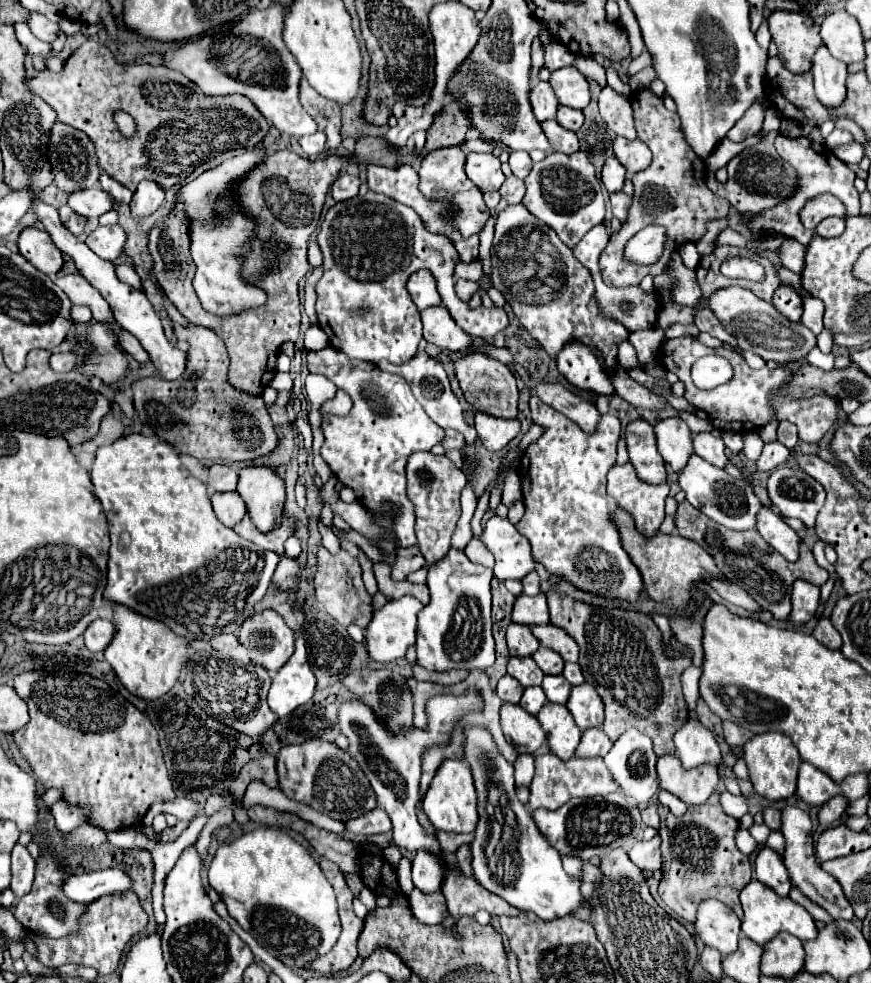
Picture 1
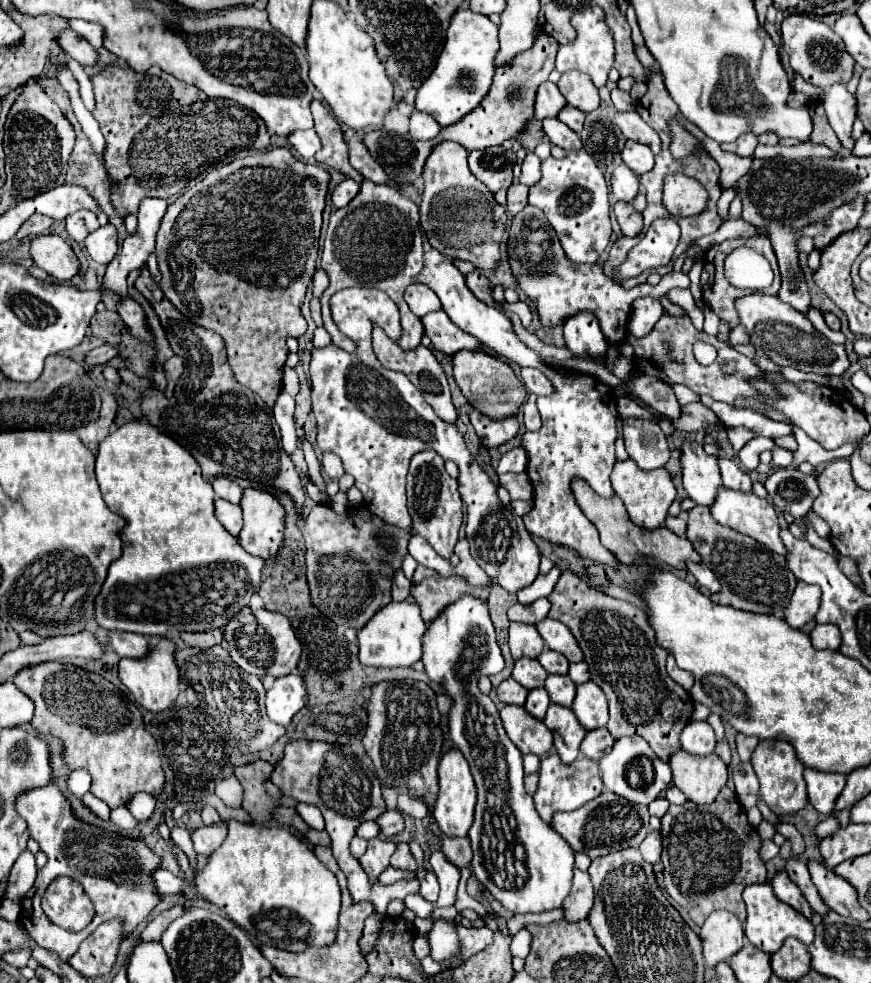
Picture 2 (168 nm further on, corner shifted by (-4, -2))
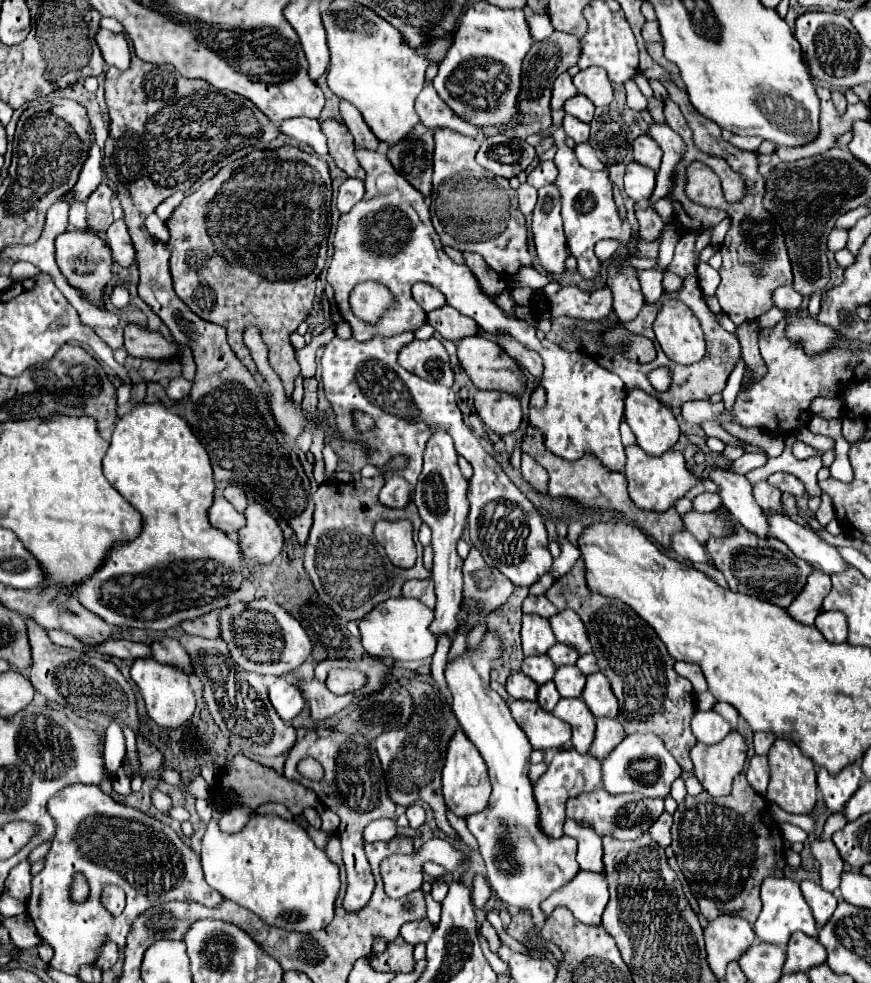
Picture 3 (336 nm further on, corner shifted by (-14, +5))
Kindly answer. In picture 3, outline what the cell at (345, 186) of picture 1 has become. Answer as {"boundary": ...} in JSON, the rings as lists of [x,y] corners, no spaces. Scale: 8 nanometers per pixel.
{"boundary":[[[346,178],[338,192],[338,210],[344,214],[348,208],[352,208],[356,202],[360,202],[364,196],[364,182],[356,178]]]}

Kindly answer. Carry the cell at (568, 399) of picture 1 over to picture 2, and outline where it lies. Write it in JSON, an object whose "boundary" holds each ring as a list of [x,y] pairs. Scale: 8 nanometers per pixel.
{"boundary":[[[522,369],[520,371],[520,379],[524,383],[524,387],[534,393],[534,395],[550,395],[552,387],[550,387],[550,381],[540,373],[540,371],[534,371],[534,369]]]}

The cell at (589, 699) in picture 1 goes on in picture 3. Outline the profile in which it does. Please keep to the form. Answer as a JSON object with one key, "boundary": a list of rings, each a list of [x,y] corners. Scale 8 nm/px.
{"boundary":[[[602,672],[588,676],[582,698],[596,718],[600,718],[600,716],[616,718],[618,716],[618,700],[610,688],[608,678]]]}

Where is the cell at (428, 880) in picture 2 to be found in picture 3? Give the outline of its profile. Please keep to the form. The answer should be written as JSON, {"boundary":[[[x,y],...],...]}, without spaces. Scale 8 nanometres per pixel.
{"boundary":[[[432,880],[432,890],[430,890],[430,894],[432,894],[432,898],[434,898],[436,902],[442,902],[444,896],[446,896],[446,892],[448,892],[448,884],[446,884],[444,880]]]}

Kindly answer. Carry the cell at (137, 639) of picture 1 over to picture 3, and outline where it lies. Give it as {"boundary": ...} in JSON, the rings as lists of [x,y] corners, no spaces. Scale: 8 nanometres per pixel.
{"boundary":[[[144,658],[144,660],[134,660],[134,664],[130,668],[130,678],[140,688],[148,714],[158,726],[176,728],[176,726],[182,726],[186,720],[190,720],[190,716],[196,708],[196,700],[194,700],[190,682],[188,682],[188,678],[190,678],[188,672],[184,672],[182,668],[170,666],[170,664],[160,664],[152,658]]]}

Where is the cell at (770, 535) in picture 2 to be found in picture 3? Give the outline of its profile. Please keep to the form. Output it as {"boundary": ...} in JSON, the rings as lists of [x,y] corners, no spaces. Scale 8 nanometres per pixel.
{"boundary":[[[764,512],[768,520],[768,530],[774,538],[782,540],[792,554],[800,556],[802,560],[810,562],[812,566],[820,568],[826,574],[842,572],[846,570],[846,562],[838,554],[838,550],[824,540],[820,540],[812,530],[792,522],[786,514],[776,512]]]}

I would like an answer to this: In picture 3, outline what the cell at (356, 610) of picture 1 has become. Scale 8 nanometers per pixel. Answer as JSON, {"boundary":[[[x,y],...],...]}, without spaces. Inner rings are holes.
{"boundary":[[[382,476],[360,478],[358,482],[328,482],[314,494],[314,526],[306,540],[304,568],[312,578],[318,596],[346,620],[362,620],[376,604],[388,598],[400,598],[400,588],[410,578],[430,578],[430,570],[422,566],[422,544],[418,542],[418,528],[422,524],[414,504],[396,510],[384,508],[378,500],[378,492],[384,484]],[[406,518],[414,524],[414,540],[418,548],[418,560],[412,568],[402,570],[390,562],[384,548],[374,540],[372,528],[378,520]]]}

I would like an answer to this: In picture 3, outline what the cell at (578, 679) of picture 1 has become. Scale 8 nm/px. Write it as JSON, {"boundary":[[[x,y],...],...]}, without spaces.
{"boundary":[[[584,654],[578,658],[576,666],[588,676],[588,674],[594,674],[598,670],[598,664],[596,664],[596,656],[594,654]]]}

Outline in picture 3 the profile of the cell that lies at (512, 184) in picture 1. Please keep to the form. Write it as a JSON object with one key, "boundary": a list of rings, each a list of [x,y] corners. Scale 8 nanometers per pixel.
{"boundary":[[[528,182],[520,184],[518,188],[518,204],[520,204],[520,212],[526,216],[526,214],[532,214],[534,210],[534,204],[536,204],[536,188],[532,188]]]}

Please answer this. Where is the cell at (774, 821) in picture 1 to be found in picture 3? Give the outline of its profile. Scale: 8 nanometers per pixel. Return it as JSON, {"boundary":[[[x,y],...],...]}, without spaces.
{"boundary":[[[814,840],[810,842],[810,852],[820,862],[822,888],[834,892],[840,884],[840,874],[844,870],[844,862],[838,854],[838,848],[834,846],[832,840]]]}

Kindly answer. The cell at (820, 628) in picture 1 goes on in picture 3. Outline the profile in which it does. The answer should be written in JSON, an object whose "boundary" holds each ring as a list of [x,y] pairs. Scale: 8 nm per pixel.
{"boundary":[[[820,612],[814,626],[828,642],[846,642],[848,638],[848,624],[842,612]]]}

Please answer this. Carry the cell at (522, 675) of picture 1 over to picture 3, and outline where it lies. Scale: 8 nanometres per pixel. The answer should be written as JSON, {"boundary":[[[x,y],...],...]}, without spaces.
{"boundary":[[[544,654],[544,656],[528,656],[522,662],[522,672],[526,676],[530,676],[536,684],[546,684],[548,680],[552,680],[556,666],[552,664],[552,660]]]}

